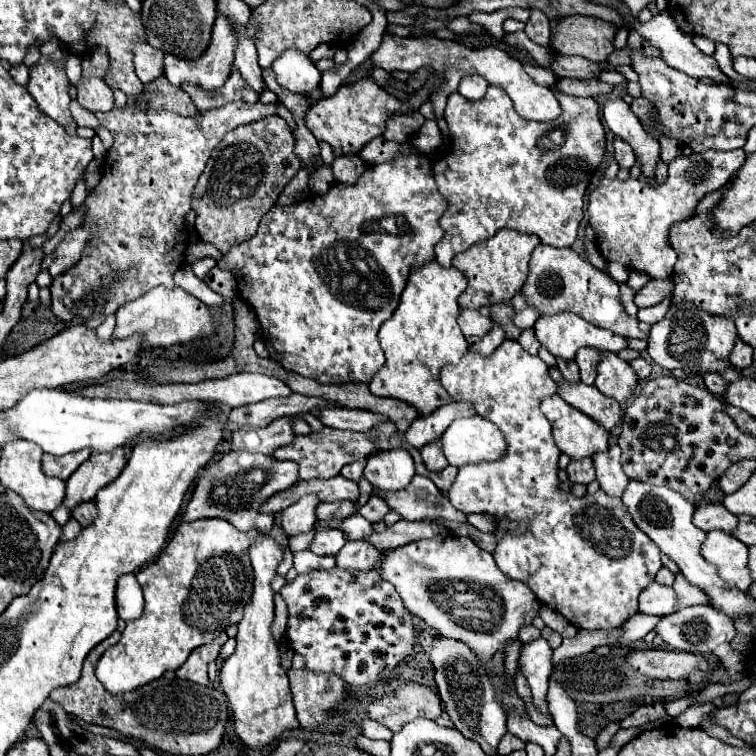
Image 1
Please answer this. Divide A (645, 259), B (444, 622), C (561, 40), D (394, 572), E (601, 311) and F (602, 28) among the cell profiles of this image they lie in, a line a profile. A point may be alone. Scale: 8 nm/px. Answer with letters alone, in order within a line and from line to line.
A
B D
C F
E

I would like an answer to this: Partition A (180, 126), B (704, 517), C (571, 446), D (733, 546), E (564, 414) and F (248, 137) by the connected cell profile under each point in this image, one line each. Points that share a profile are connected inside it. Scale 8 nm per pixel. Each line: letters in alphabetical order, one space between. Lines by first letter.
A
B
C E
D
F

